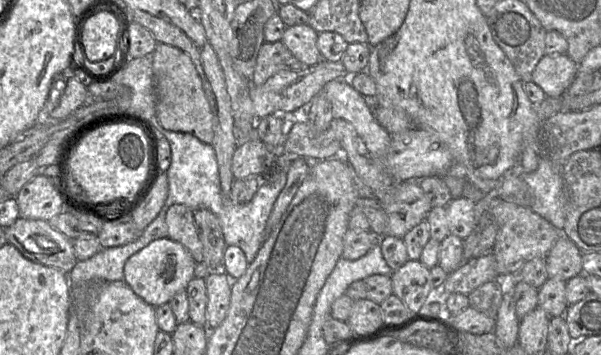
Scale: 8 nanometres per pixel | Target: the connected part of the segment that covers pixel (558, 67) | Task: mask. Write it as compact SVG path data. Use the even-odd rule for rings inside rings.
M567 54L544 55L532 73L532 81L536 83L547 97L561 97L578 73L578 64Z

